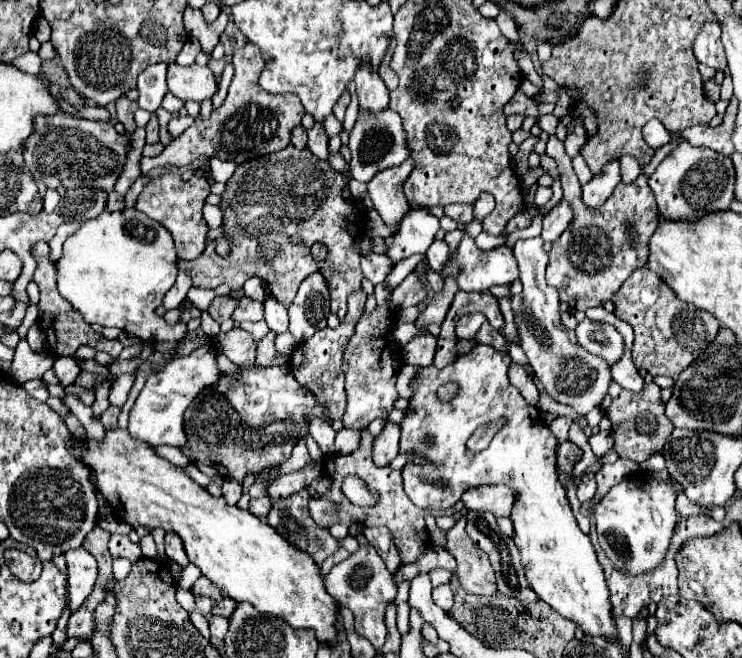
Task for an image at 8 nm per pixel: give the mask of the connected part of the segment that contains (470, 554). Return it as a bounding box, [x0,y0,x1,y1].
[446,518,496,594]

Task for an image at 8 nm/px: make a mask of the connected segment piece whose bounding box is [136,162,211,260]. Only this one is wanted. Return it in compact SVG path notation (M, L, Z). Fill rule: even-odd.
M210 162L202 164L200 170L204 174L202 176L194 174L188 182L183 181L175 173L165 173L158 178L152 178L142 190L142 194L138 196L138 204L136 204L136 210L144 212L148 218L160 222L164 228L168 228L172 232L176 250L178 250L178 258L182 258L182 260L192 260L202 254L206 232L208 232L208 226L202 218L202 206L204 206L202 198L206 198L211 193L210 184L208 184Z

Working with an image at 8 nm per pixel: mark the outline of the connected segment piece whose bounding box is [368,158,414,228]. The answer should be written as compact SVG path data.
M408 158L400 166L378 172L368 182L368 194L372 198L374 210L380 214L380 218L388 226L398 228L404 214L410 210L410 206L404 198L404 192L402 192L402 184L406 182L406 178L410 176L412 170L414 170L414 160Z

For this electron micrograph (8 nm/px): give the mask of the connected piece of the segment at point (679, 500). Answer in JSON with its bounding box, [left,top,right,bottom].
[676,493,703,517]

